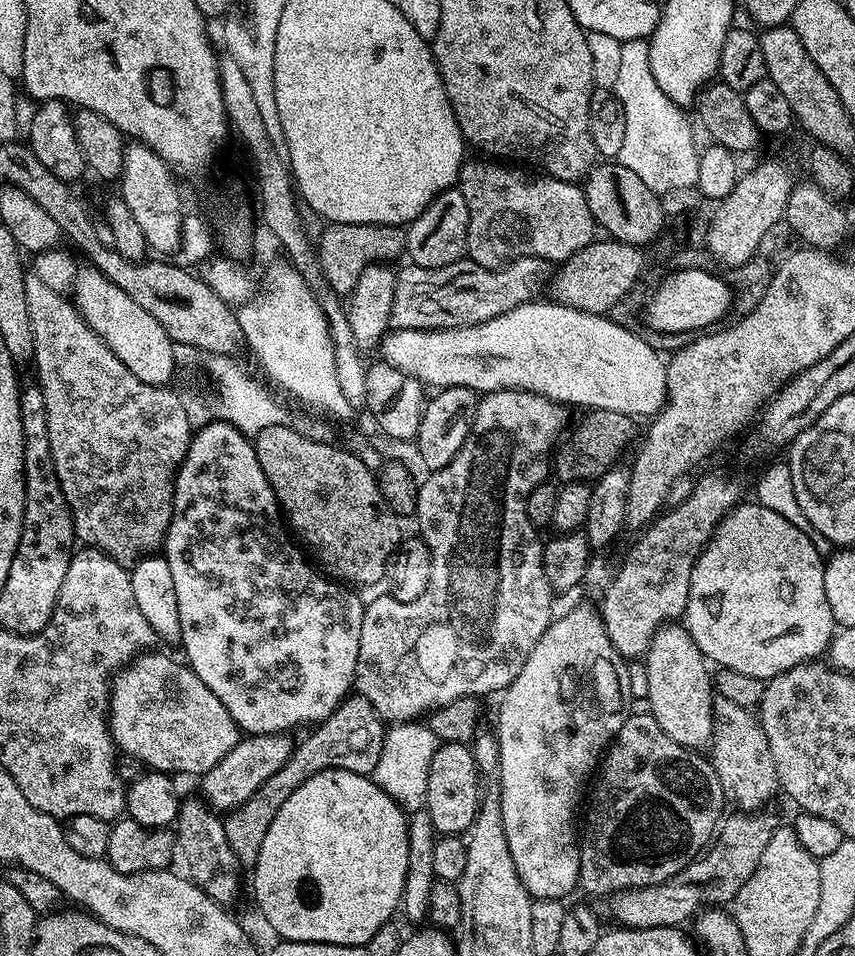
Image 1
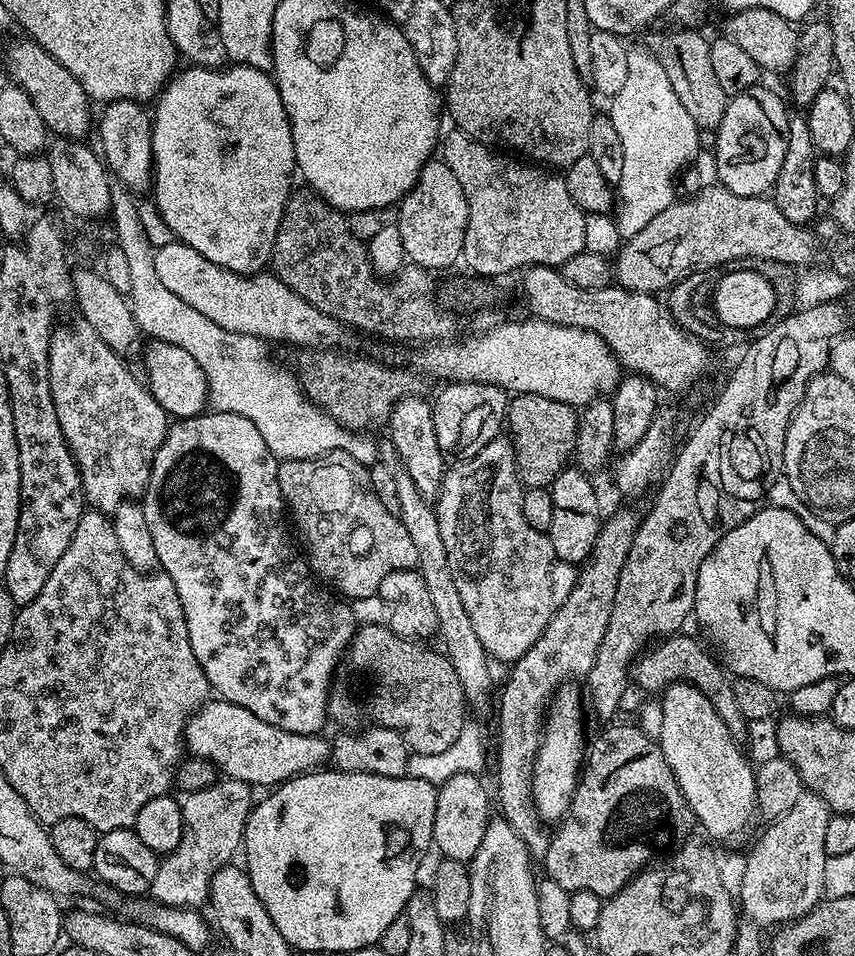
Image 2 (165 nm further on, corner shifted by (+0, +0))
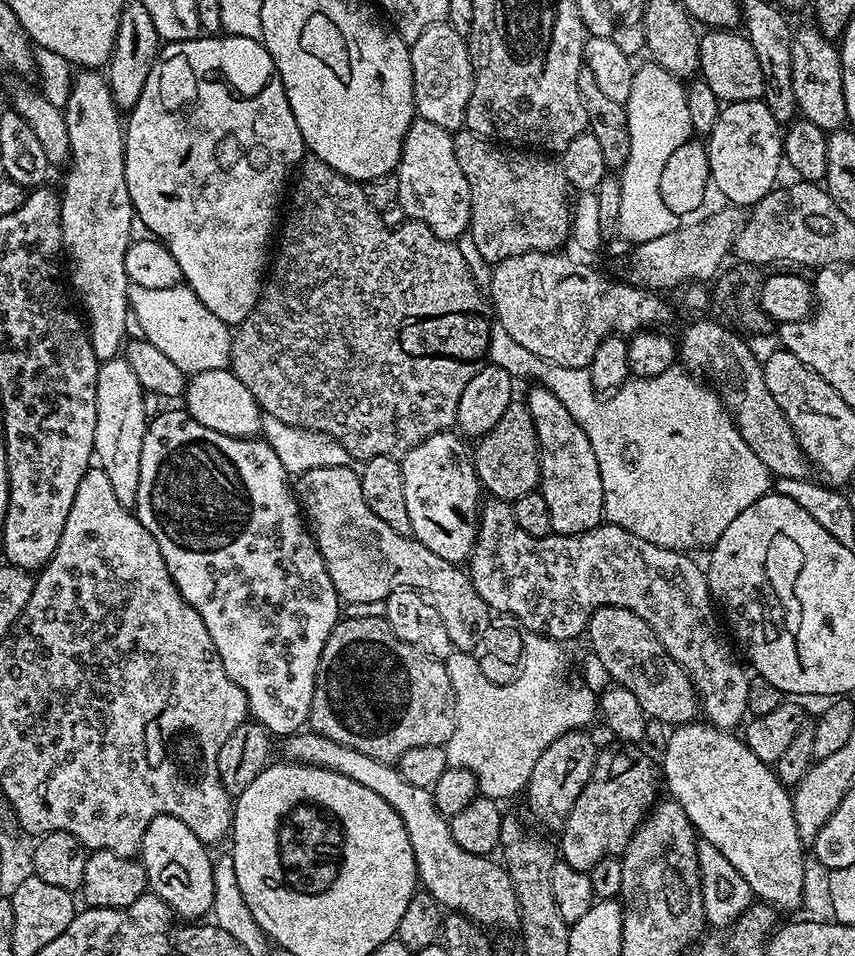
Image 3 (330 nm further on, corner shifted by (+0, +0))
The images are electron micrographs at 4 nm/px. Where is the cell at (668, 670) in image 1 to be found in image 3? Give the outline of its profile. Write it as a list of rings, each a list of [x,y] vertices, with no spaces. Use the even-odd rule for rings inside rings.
[[[707,722],[699,723],[684,724],[681,728],[673,727],[671,729],[671,731],[673,730],[672,737],[669,738],[668,745],[664,748],[662,780],[663,783],[664,780],[668,783],[668,788],[672,791],[669,792],[671,799],[679,802],[682,810],[686,810],[686,818],[690,818],[690,822],[693,828],[696,829],[699,839],[718,846],[718,850],[722,850],[722,854],[726,854],[727,860],[733,864],[734,870],[738,870],[738,874],[742,874],[742,878],[746,878],[746,882],[750,882],[750,890],[753,897],[759,898],[763,903],[771,904],[777,910],[798,907],[804,900],[804,848],[806,852],[806,844],[805,841],[800,839],[798,826],[794,820],[792,792],[789,791],[783,782],[777,780],[775,771],[769,765],[762,763],[758,758],[758,754],[754,754],[754,750],[750,750],[739,735],[722,728],[715,728],[713,724]]]

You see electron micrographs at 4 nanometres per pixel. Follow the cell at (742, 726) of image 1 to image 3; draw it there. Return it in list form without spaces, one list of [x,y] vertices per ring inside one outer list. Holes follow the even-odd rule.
[[[599,608],[592,612],[586,629],[587,647],[599,657],[608,671],[609,677],[619,687],[630,690],[634,698],[638,698],[638,706],[642,706],[645,717],[649,721],[661,720],[662,723],[671,725],[672,712],[676,716],[684,716],[687,712],[696,712],[698,708],[698,697],[688,677],[684,675],[682,666],[666,654],[662,642],[634,614],[625,608]],[[672,676],[677,680],[672,684]]]

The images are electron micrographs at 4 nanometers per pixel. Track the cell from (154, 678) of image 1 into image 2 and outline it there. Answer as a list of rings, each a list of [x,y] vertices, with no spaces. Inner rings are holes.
[[[212,698],[188,717],[188,725],[184,728],[184,747],[193,757],[208,760],[227,779],[241,780],[253,786],[261,784],[264,790],[268,790],[293,780],[295,776],[323,769],[330,760],[330,744],[322,737],[320,734],[294,734],[290,730],[270,726],[270,722],[262,722],[262,718],[234,702]]]

